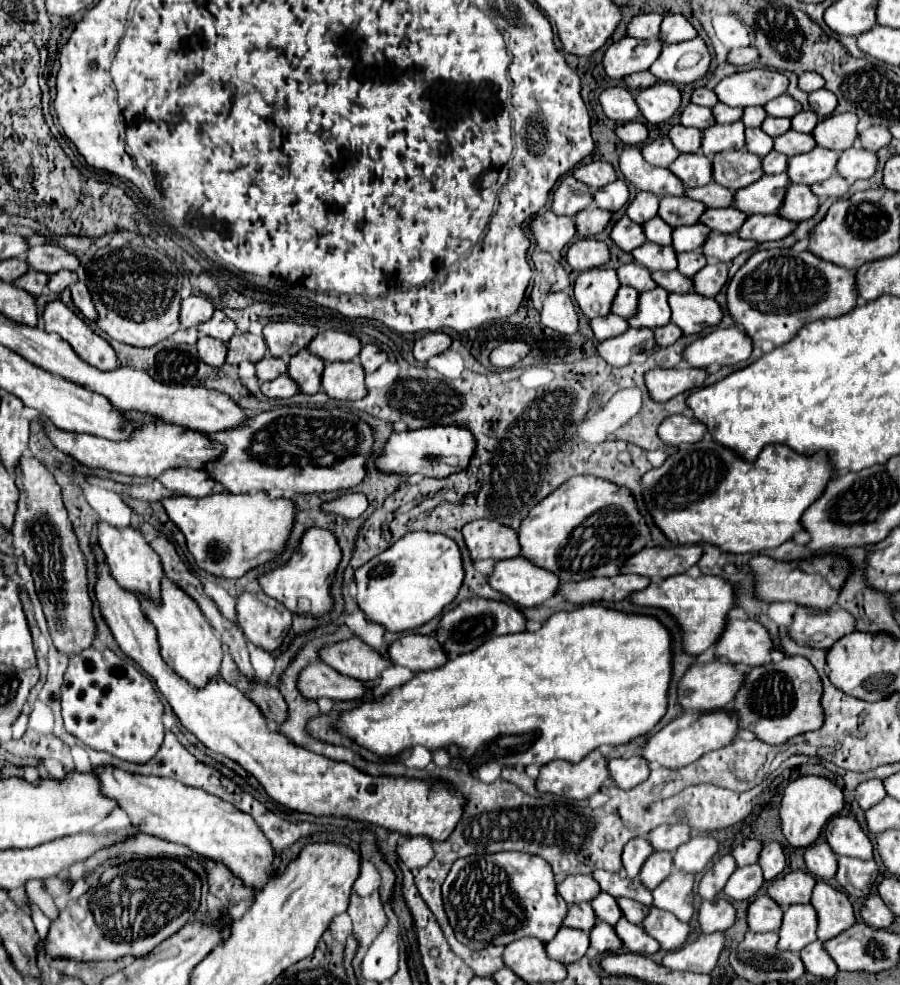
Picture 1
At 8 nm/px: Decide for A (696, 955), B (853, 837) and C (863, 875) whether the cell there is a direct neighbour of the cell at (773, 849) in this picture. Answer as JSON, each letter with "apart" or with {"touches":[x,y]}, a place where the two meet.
{"A":"apart","B":"apart","C":"apart"}

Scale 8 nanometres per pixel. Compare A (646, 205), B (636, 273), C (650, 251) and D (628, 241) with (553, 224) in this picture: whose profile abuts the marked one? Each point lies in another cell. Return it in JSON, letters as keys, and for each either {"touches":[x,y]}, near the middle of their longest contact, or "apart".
{"A":"apart","B":"apart","C":"apart","D":"apart"}

